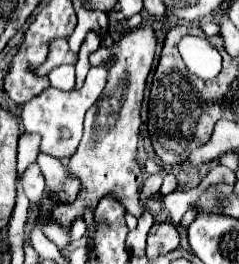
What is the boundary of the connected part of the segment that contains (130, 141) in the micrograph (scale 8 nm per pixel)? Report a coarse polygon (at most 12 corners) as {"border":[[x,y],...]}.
{"border":[[139,25],[91,65],[107,85],[69,159],[83,191],[49,215],[71,227],[109,191],[145,213],[139,109],[155,57]]}

